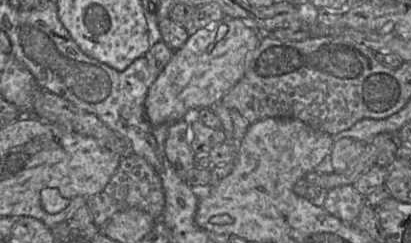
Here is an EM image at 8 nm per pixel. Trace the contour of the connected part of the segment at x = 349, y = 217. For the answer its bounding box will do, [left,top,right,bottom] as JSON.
[323,185,365,225]

